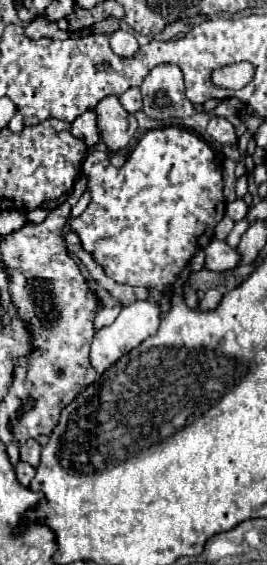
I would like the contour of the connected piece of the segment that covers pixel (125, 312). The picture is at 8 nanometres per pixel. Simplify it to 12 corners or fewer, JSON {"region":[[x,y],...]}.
{"region":[[142,300],[94,334],[90,364],[102,374],[158,330]]}

